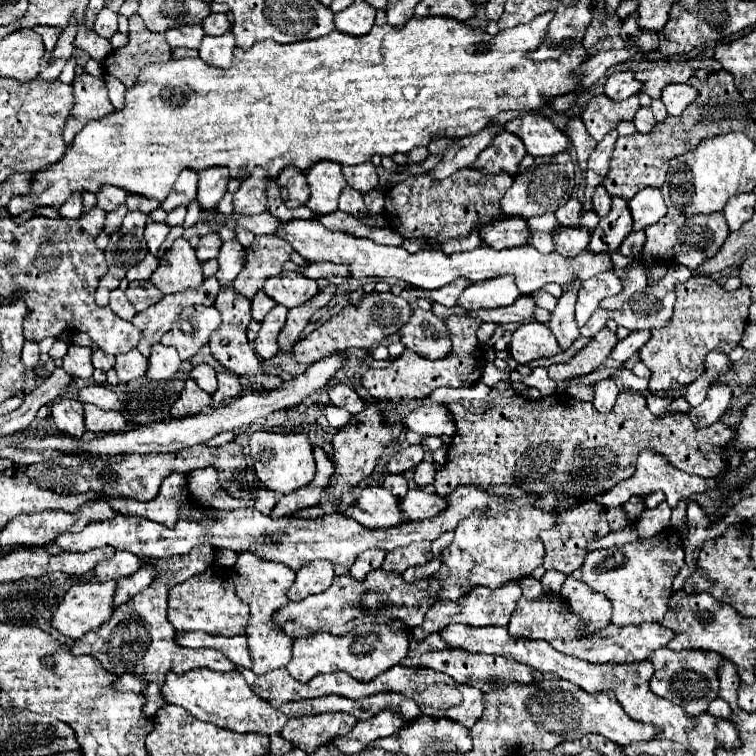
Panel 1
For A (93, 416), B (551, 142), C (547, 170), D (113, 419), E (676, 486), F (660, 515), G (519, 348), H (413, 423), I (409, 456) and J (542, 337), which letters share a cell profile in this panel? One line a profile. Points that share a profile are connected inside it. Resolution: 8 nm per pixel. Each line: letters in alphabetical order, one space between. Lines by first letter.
A D
B
C
E
F
G J
H
I

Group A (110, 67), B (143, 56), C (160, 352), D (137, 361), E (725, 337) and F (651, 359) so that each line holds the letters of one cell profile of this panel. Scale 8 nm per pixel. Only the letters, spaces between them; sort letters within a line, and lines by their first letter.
A B
C
D
E F

